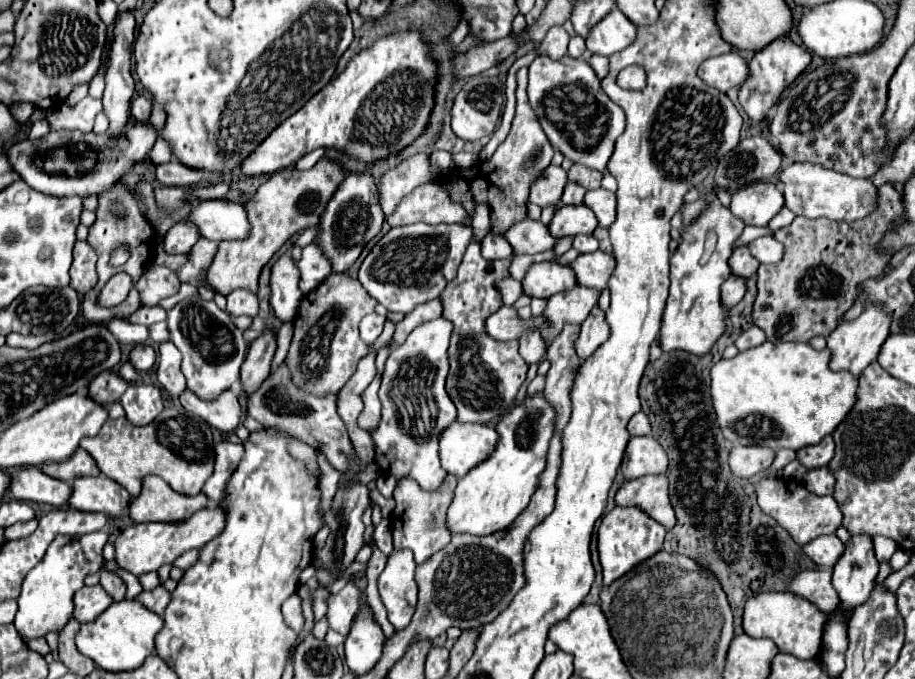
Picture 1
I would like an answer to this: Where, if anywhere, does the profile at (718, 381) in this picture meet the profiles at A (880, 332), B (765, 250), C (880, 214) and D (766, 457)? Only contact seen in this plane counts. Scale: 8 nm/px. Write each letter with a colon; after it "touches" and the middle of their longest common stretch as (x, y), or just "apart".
A: touches (839, 370)
B: apart
C: touches (786, 341)
D: touches (755, 445)

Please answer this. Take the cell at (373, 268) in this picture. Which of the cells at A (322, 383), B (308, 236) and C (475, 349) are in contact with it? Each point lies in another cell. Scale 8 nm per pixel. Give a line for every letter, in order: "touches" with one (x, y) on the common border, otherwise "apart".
A: touches (366, 291)
B: apart
C: touches (456, 271)

